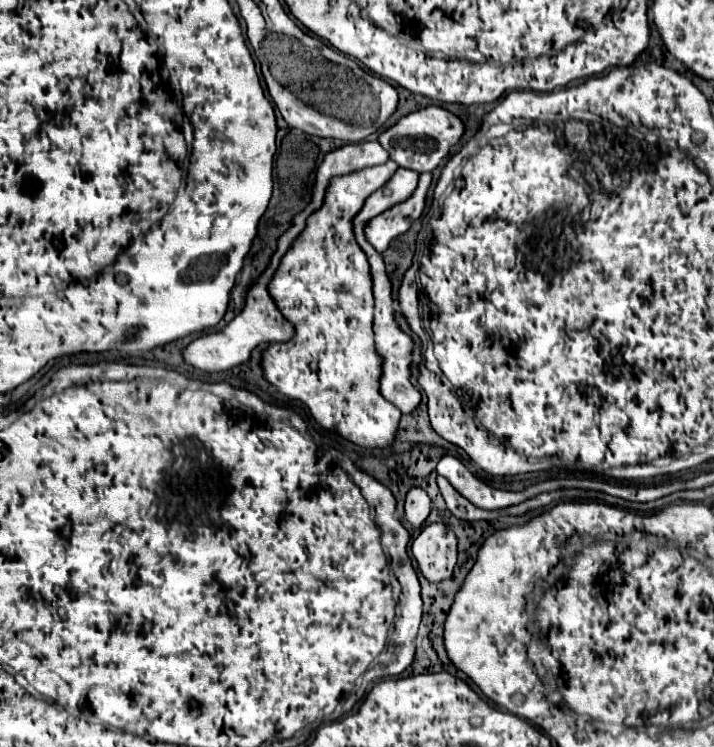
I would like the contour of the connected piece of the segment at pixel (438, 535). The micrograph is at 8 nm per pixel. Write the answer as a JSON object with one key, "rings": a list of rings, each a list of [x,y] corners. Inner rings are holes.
{"rings":[[[432,523],[412,543],[412,557],[420,573],[430,583],[440,583],[452,575],[456,565],[456,535],[444,523]]]}

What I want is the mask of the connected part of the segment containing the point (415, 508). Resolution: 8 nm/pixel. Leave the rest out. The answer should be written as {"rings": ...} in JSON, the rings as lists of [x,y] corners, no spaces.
{"rings":[[[412,487],[406,495],[404,517],[412,527],[422,527],[426,517],[430,515],[430,497],[420,487]]]}

